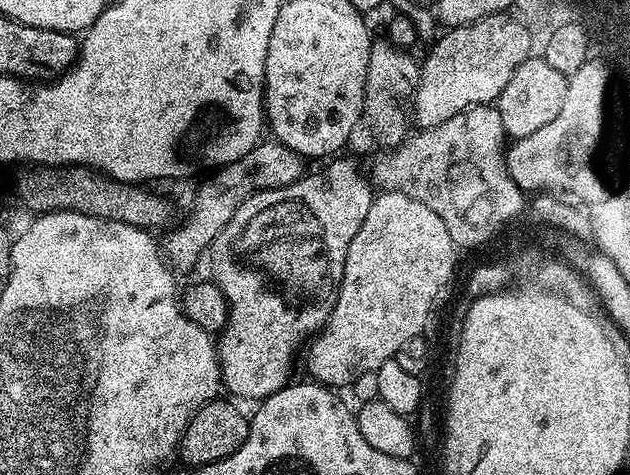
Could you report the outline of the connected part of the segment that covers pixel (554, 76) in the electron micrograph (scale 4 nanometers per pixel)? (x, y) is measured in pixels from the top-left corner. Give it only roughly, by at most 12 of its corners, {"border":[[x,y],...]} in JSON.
{"border":[[531,55],[495,108],[505,132],[535,135],[565,107],[570,78]]}

